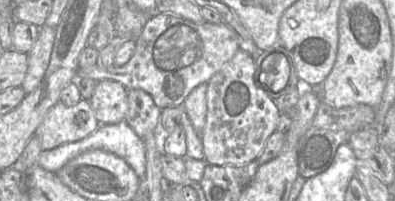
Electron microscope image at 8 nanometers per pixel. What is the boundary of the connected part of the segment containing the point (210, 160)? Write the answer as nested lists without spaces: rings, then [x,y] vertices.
[[[240,48],[207,83],[207,114],[201,141],[207,164],[244,165],[258,158],[281,115],[275,100],[257,84],[255,60]]]

